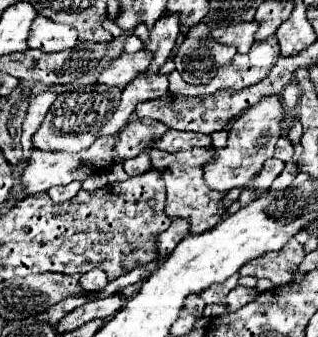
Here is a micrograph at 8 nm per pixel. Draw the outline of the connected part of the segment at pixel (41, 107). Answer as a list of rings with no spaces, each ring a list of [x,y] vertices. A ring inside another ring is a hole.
[[[45,91],[45,93],[39,93],[31,105],[29,105],[29,111],[27,111],[27,117],[23,121],[23,137],[21,137],[21,145],[23,145],[23,153],[25,153],[25,159],[29,159],[29,153],[33,151],[33,145],[31,145],[31,137],[37,129],[37,125],[41,125],[45,113],[49,111],[51,103],[55,101],[57,93],[53,91]]]

